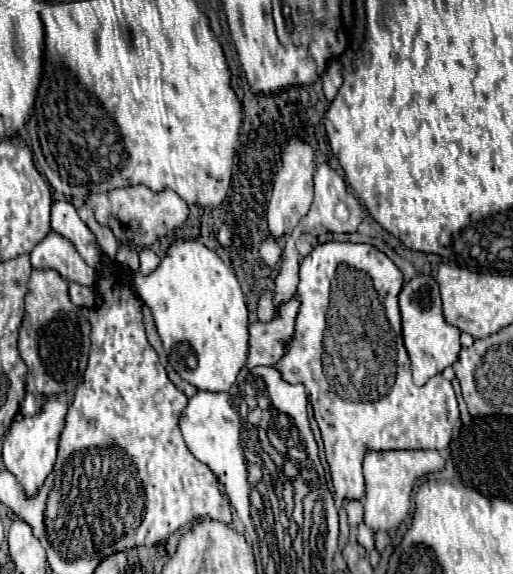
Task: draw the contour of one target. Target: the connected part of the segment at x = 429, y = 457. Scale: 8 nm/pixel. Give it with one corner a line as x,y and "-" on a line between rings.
387,450
387,452
367,452
363,462
363,474
367,482
365,524
375,532
397,530
397,526
409,516
411,490
419,476
429,472
439,472
445,468
445,458
437,450

